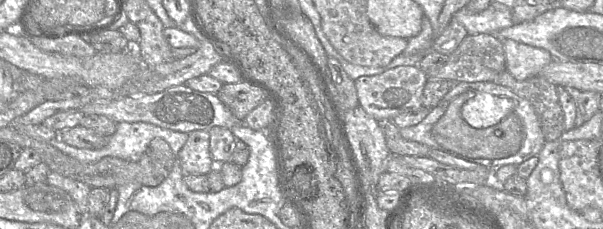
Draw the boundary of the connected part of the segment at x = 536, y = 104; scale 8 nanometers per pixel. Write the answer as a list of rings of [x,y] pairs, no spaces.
[[[507,70],[500,73],[493,82],[510,89],[532,105],[539,117],[546,142],[561,137],[564,132],[564,117],[557,95],[557,86],[541,76],[519,81]]]

